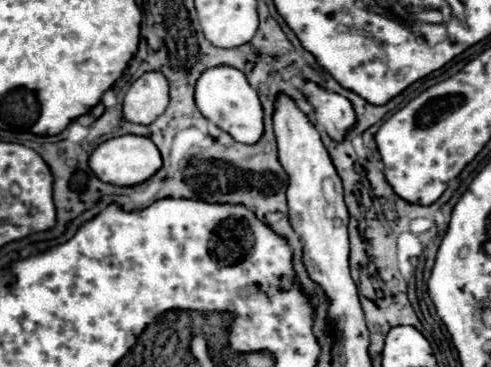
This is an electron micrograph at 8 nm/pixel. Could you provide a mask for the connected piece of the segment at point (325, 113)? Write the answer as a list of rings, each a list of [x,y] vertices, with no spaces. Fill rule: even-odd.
[[[305,82],[303,94],[307,96],[309,104],[317,112],[317,120],[327,130],[327,134],[337,142],[343,140],[345,132],[355,122],[355,112],[353,112],[351,102],[339,94],[319,88],[313,82]]]

